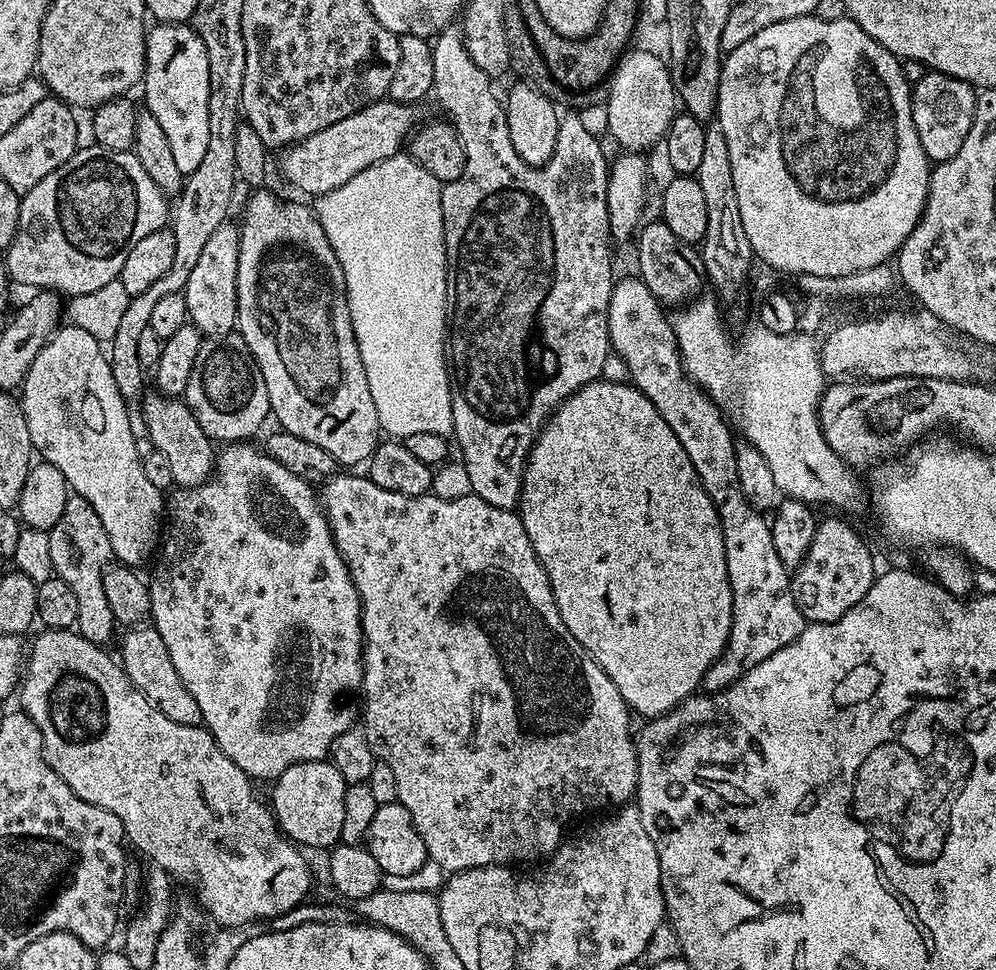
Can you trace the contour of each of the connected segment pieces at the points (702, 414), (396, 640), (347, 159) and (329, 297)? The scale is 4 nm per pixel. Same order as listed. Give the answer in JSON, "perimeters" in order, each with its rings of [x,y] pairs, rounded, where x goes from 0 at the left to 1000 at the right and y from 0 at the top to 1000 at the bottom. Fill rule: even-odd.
{"perimeters":[[[[635,282],[628,289],[619,288],[614,295],[610,316],[610,354],[613,362],[631,378],[631,388],[637,399],[646,408],[653,410],[661,427],[665,427],[669,439],[673,439],[673,443],[681,447],[681,456],[685,456],[685,464],[689,464],[689,469],[692,470],[709,509],[713,509],[713,513],[719,520],[723,545],[727,552],[729,588],[735,609],[735,644],[727,672],[707,696],[706,712],[714,715],[733,708],[738,701],[745,699],[745,695],[749,695],[749,691],[757,691],[761,682],[773,678],[777,670],[785,666],[793,666],[793,662],[797,662],[797,658],[805,654],[809,640],[797,621],[793,587],[787,582],[785,575],[781,575],[781,567],[777,567],[772,533],[749,515],[742,501],[740,455],[735,454],[735,445],[731,442],[732,434],[723,418],[718,416],[715,409],[687,380],[687,371],[683,368],[683,358],[679,352],[679,341],[675,338],[673,326],[667,322],[670,322],[668,314],[663,312],[663,308],[653,299],[653,295],[649,295],[649,291],[644,289],[642,284]]],[[[333,489],[324,496],[324,499],[325,504],[323,502],[320,504],[319,514],[325,525],[326,532],[329,533],[329,541],[333,547],[337,566],[343,571],[349,589],[353,591],[353,599],[361,613],[361,640],[365,651],[365,704],[363,706],[365,730],[363,726],[363,754],[371,765],[373,775],[378,778],[379,784],[388,786],[388,790],[392,790],[392,795],[394,795],[397,804],[400,806],[400,828],[408,831],[408,835],[412,835],[412,843],[416,847],[420,860],[424,860],[424,868],[428,868],[431,888],[435,892],[438,890],[440,894],[447,895],[447,900],[450,901],[467,899],[473,895],[487,895],[493,891],[510,893],[518,889],[514,887],[538,887],[534,889],[542,889],[553,882],[560,871],[567,865],[568,859],[571,857],[571,855],[569,856],[570,848],[577,841],[582,841],[585,837],[594,837],[597,833],[612,832],[610,834],[613,834],[615,831],[626,831],[632,828],[639,820],[639,803],[641,802],[637,751],[635,755],[634,748],[631,747],[631,738],[633,739],[632,728],[624,720],[624,715],[620,715],[620,707],[616,707],[616,703],[612,703],[610,696],[602,690],[600,682],[596,682],[596,678],[584,667],[580,662],[580,658],[576,658],[576,654],[572,654],[572,649],[568,649],[568,641],[564,641],[564,633],[560,633],[560,625],[556,621],[552,596],[548,592],[540,571],[536,571],[536,563],[532,563],[532,555],[524,542],[521,531],[517,527],[494,522],[475,509],[464,513],[453,513],[452,515],[440,513],[435,509],[429,511],[400,509],[399,507],[388,505],[384,501],[376,501],[376,497],[365,489],[361,489],[361,491],[336,491],[336,489]]],[[[389,101],[377,103],[363,113],[351,118],[351,122],[343,122],[343,126],[327,130],[327,134],[319,134],[319,138],[311,138],[311,142],[290,148],[282,160],[285,162],[281,165],[281,177],[310,204],[339,196],[339,192],[351,188],[355,179],[399,160],[405,154],[402,153],[405,148],[407,152],[420,128],[418,114],[420,111],[416,107],[405,107]]],[[[257,198],[249,206],[245,214],[245,228],[240,228],[241,254],[239,256],[239,324],[237,338],[239,344],[247,353],[251,365],[259,373],[259,381],[263,381],[263,390],[267,394],[267,406],[272,428],[284,444],[299,447],[299,452],[307,452],[307,456],[315,456],[327,468],[340,478],[364,479],[373,469],[378,459],[383,457],[384,442],[380,435],[380,423],[376,423],[376,410],[371,410],[371,394],[367,394],[367,381],[363,377],[363,365],[359,361],[359,353],[355,344],[355,336],[351,328],[351,315],[347,303],[347,287],[343,274],[339,270],[339,262],[331,254],[331,245],[323,237],[323,229],[316,218],[297,206],[284,206],[273,198]]]]}

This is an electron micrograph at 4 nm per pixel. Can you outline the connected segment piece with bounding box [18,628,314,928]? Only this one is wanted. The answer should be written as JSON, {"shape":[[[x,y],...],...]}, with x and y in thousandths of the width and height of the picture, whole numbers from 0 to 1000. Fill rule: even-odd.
{"shape":[[[49,647],[41,651],[41,656],[33,664],[26,676],[26,688],[22,704],[18,710],[20,718],[19,729],[28,735],[28,739],[38,748],[42,757],[44,780],[48,784],[54,795],[74,814],[78,823],[91,829],[102,831],[110,835],[122,847],[128,869],[133,870],[145,882],[153,886],[152,890],[164,899],[169,900],[174,908],[182,907],[185,911],[197,915],[201,923],[201,932],[218,948],[218,954],[226,957],[238,957],[243,953],[254,951],[270,951],[277,943],[283,943],[295,935],[303,932],[310,925],[309,919],[315,914],[315,906],[309,889],[301,879],[300,873],[286,862],[281,851],[277,848],[274,834],[269,833],[257,822],[254,805],[221,772],[217,763],[208,751],[204,748],[183,748],[179,744],[171,744],[167,736],[159,733],[152,724],[137,710],[135,703],[124,694],[124,687],[115,675],[107,671],[107,667],[90,662],[86,657],[66,647]]]}

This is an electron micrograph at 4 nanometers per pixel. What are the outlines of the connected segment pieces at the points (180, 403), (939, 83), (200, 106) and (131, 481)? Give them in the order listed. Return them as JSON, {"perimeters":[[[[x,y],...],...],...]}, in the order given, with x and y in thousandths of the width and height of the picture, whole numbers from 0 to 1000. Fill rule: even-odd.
{"perimeters":[[[[153,402],[144,409],[144,416],[144,444],[154,454],[156,465],[162,466],[171,476],[174,500],[194,503],[210,494],[218,472],[215,456],[203,443],[203,439],[199,439],[199,431],[195,431],[195,427],[184,411],[166,408],[160,403]]],[[[935,72],[930,80],[926,80],[926,85],[915,88],[915,92],[918,134],[922,134],[922,146],[926,146],[926,155],[930,155],[936,167],[958,163],[958,159],[966,155],[970,138],[974,138],[980,116],[981,92],[968,82]]],[[[158,24],[157,30],[147,37],[147,68],[145,69],[144,110],[159,122],[159,127],[167,137],[171,146],[171,155],[179,175],[186,179],[199,175],[203,162],[207,160],[207,151],[211,146],[211,60],[207,60],[207,47],[203,39],[199,39],[192,24],[163,25]]],[[[76,335],[65,336],[35,367],[20,400],[20,413],[30,443],[31,458],[45,477],[61,485],[75,510],[90,518],[106,545],[113,574],[119,580],[137,586],[152,570],[154,572],[160,562],[167,522],[165,509],[148,495],[144,473],[137,466],[138,448],[133,443],[130,420],[115,397],[111,372],[107,364],[102,363],[101,352]]]]}

